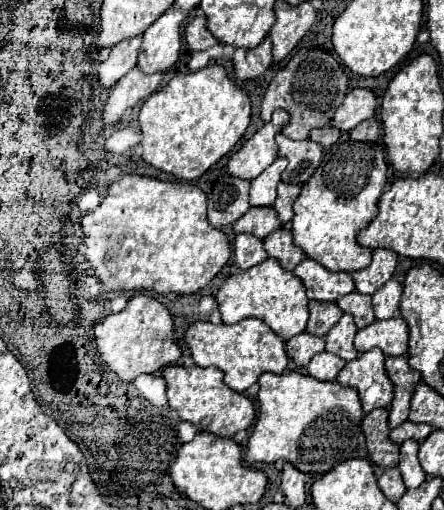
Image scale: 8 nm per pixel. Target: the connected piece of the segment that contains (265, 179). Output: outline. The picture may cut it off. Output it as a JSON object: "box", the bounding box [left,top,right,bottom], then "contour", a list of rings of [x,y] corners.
{"box":[249,158,287,208],"contour":[[[277,158],[259,178],[251,182],[251,190],[249,190],[251,206],[261,208],[261,206],[271,206],[275,202],[275,188],[281,180],[281,172],[285,170],[285,166],[287,166],[287,160]]]}

